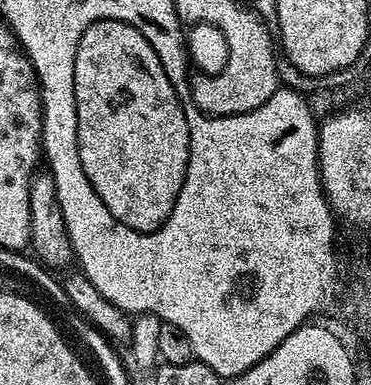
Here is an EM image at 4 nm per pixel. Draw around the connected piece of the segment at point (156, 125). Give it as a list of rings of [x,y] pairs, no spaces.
[[[99,18],[90,22],[77,44],[73,68],[73,92],[77,108],[78,159],[110,214],[139,234],[151,234],[167,222],[187,174],[191,137],[188,120],[173,84],[149,40],[121,20]]]

